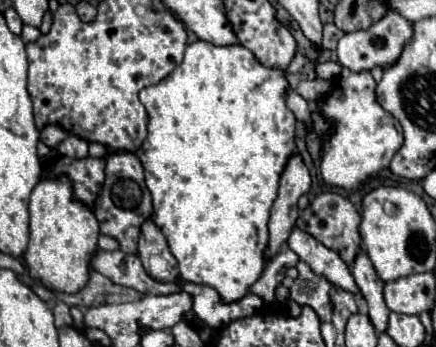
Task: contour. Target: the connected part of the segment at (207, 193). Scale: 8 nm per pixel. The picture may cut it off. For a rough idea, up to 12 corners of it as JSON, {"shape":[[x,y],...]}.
{"shape":[[187,45],[135,151],[181,279],[245,297],[289,81]]}

